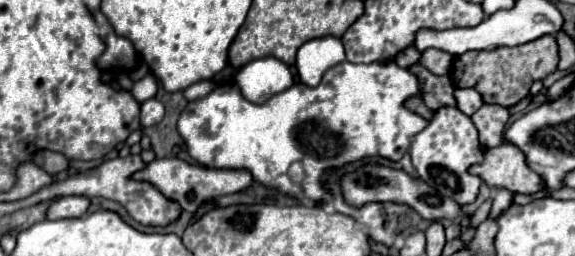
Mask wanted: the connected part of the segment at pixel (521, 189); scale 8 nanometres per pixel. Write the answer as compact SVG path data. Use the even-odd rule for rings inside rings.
M511 143L487 149L483 163L471 167L471 173L479 175L489 187L505 187L511 193L533 195L545 189L543 177L527 167L525 155Z

